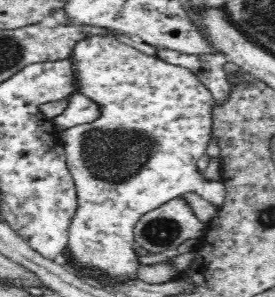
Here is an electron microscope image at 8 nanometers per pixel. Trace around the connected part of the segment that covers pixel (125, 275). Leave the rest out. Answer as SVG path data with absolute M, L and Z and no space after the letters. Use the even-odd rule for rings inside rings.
M94 35L79 40L70 59L74 63L78 92L93 100L100 114L89 123L67 128L60 136L78 203L69 228L68 257L72 257L72 265L77 269L102 269L102 273L112 281L138 279L136 271L142 264L132 248L136 245L133 232L136 223L146 213L187 192L198 193L218 208L223 206L225 184L220 180L206 180L196 167L196 161L206 154L206 147L210 144L214 98L189 69L146 55L110 35Z

